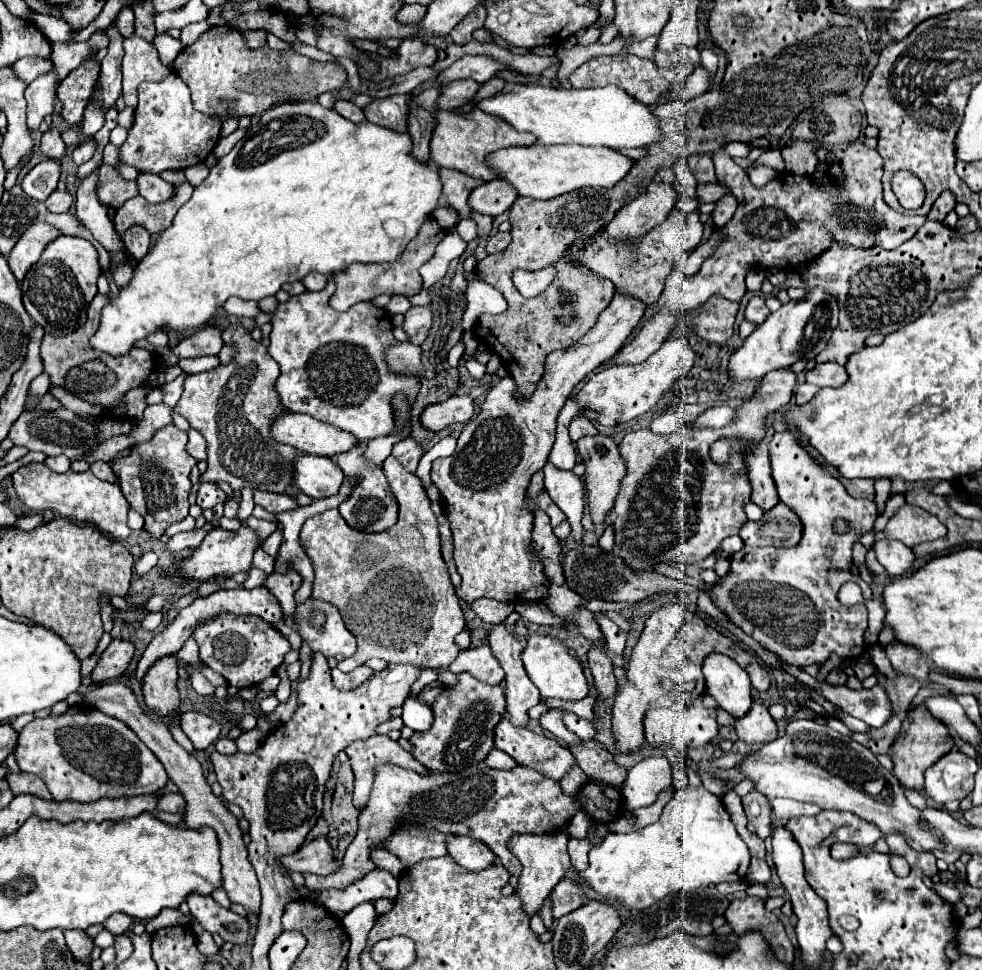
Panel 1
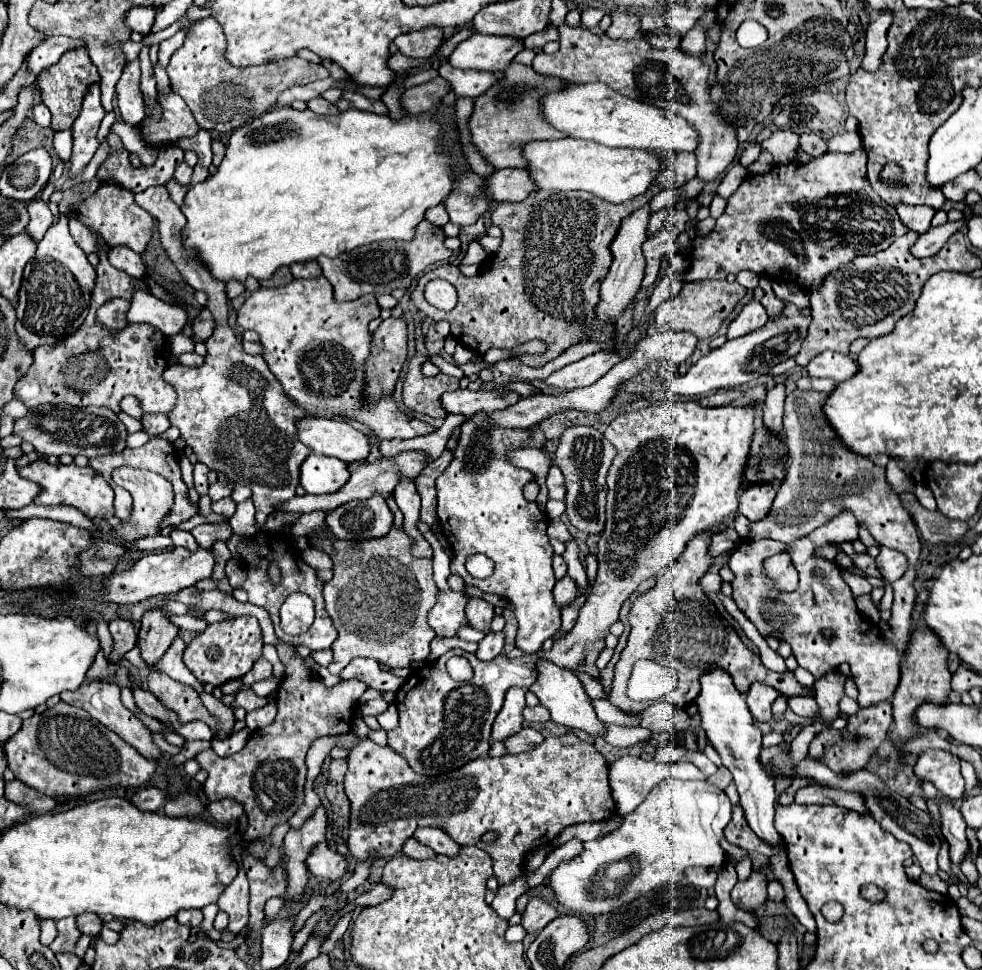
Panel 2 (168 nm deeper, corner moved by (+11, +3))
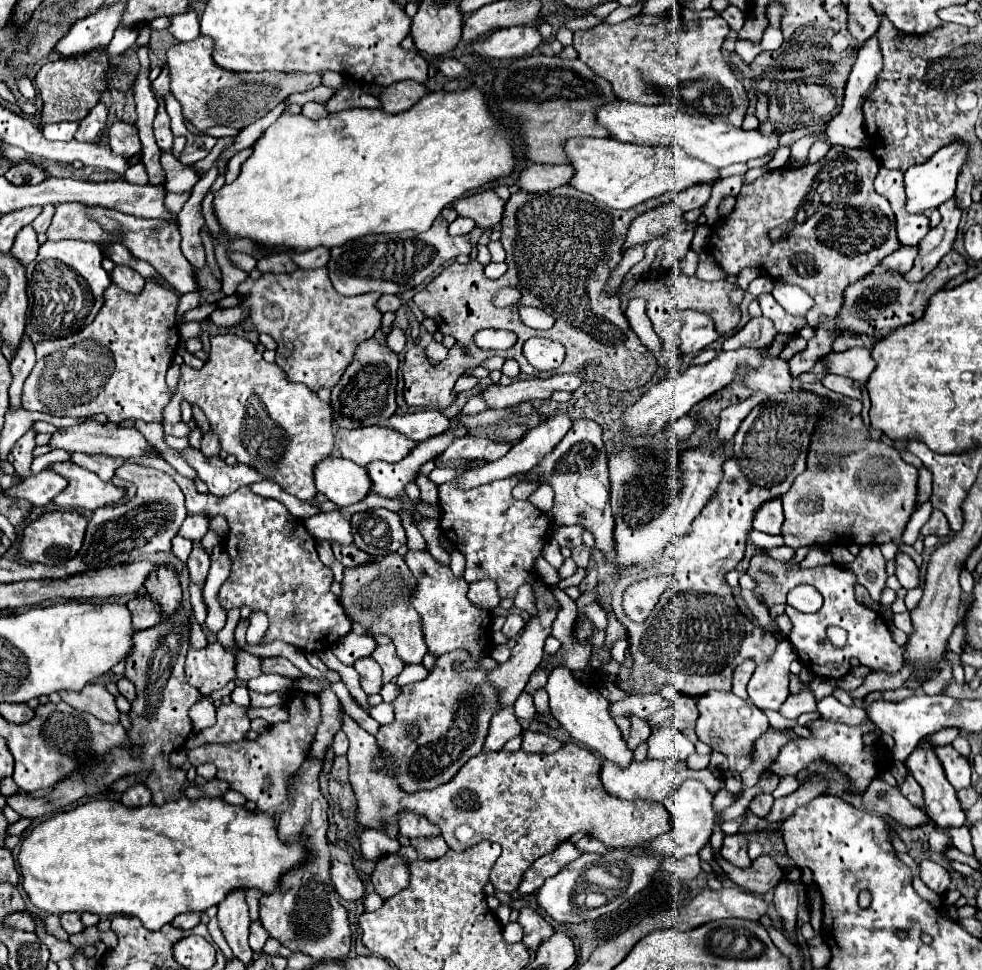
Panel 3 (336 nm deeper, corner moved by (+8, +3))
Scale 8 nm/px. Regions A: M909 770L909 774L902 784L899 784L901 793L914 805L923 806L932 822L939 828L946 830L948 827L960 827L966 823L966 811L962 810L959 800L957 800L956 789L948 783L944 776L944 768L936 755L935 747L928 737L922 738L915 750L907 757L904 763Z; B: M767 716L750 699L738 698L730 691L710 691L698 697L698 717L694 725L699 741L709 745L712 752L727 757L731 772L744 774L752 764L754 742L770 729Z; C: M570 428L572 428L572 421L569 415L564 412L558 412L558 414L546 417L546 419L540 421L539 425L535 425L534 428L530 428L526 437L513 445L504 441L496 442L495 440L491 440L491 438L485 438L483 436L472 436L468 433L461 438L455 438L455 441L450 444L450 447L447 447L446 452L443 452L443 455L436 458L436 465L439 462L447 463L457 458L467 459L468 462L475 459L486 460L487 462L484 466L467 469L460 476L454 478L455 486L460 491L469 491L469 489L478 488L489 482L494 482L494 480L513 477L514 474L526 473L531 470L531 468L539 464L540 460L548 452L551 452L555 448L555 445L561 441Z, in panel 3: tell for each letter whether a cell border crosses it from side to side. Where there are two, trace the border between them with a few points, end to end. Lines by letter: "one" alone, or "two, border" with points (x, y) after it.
A: two, border (909, 773), (922, 789), (923, 805)
B: one
C: two, border (512, 445), (499, 459), (487, 462)

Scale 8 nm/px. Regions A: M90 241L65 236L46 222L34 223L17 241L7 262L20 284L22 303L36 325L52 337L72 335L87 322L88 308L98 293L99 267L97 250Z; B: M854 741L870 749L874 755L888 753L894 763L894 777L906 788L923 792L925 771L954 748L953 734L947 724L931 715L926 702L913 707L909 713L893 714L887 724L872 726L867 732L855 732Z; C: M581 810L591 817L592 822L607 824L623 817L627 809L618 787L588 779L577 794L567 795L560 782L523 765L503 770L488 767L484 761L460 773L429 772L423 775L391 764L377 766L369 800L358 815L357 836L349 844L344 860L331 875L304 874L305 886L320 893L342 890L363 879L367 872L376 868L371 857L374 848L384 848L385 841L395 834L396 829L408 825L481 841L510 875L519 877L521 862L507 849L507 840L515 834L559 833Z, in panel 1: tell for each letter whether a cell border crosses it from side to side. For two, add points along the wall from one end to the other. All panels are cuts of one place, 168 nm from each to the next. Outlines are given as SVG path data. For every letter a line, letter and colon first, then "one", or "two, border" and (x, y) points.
A: two, border (59, 233), (42, 251), (19, 283)
B: two, border (903, 717), (896, 735), (889, 752)
C: one

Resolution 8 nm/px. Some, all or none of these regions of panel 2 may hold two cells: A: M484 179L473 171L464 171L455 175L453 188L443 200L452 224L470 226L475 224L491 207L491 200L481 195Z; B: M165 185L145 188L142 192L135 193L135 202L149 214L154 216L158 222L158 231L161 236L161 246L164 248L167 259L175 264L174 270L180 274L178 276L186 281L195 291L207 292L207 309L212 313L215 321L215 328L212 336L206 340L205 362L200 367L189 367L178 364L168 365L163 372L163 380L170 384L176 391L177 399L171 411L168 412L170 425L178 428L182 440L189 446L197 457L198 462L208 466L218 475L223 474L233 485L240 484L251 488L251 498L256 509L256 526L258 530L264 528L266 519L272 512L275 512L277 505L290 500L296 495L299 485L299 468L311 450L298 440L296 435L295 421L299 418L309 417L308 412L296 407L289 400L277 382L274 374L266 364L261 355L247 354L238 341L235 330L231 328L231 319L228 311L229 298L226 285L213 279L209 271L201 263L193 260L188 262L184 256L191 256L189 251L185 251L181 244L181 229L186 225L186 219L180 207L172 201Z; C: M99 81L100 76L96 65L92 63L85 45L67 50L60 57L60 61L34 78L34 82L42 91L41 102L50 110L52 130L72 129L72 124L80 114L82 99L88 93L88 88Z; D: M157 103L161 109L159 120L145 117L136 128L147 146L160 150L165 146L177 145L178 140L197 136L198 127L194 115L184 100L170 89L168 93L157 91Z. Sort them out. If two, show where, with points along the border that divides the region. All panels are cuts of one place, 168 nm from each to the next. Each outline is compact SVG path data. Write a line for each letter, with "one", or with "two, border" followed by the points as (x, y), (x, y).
A: one
B: one
C: one
D: one

